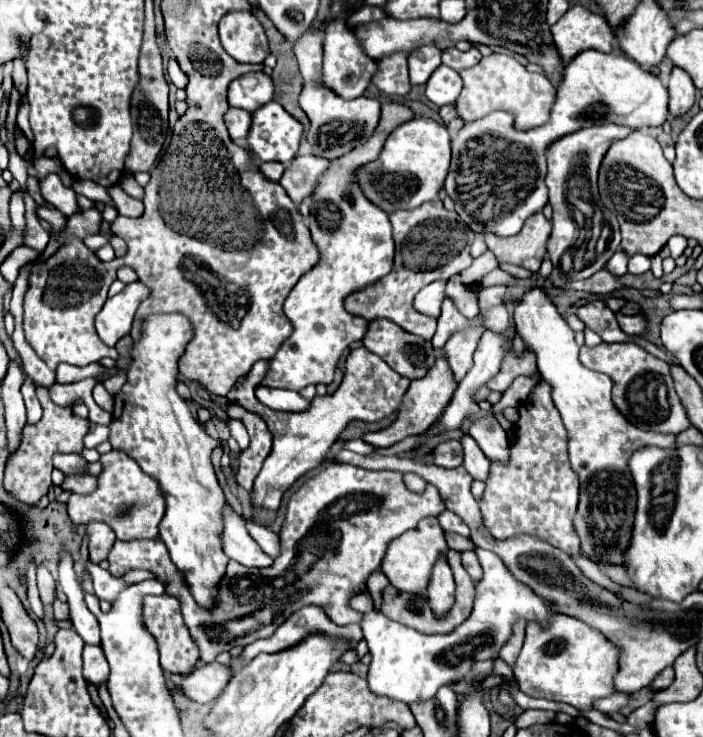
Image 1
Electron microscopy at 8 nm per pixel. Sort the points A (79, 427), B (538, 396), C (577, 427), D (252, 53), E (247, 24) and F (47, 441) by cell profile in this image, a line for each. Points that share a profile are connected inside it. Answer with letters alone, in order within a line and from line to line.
A F
B
C
D E

